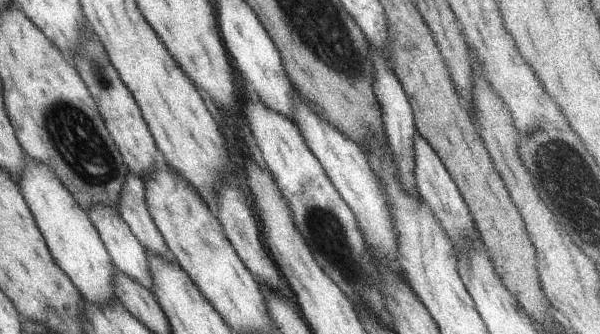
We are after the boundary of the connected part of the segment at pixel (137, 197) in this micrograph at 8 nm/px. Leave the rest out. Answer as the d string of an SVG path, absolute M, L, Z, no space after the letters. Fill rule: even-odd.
M131 170L126 175L118 197L117 210L147 253L161 254L169 260L169 250L147 207L144 181Z

